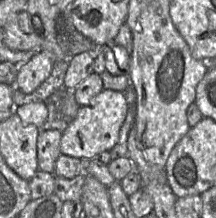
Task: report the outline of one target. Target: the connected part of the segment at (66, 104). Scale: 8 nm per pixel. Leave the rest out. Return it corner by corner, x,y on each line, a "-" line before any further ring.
62,87
51,94
45,104
48,110
44,128
52,128
63,133
74,120
80,105
75,99
73,90

